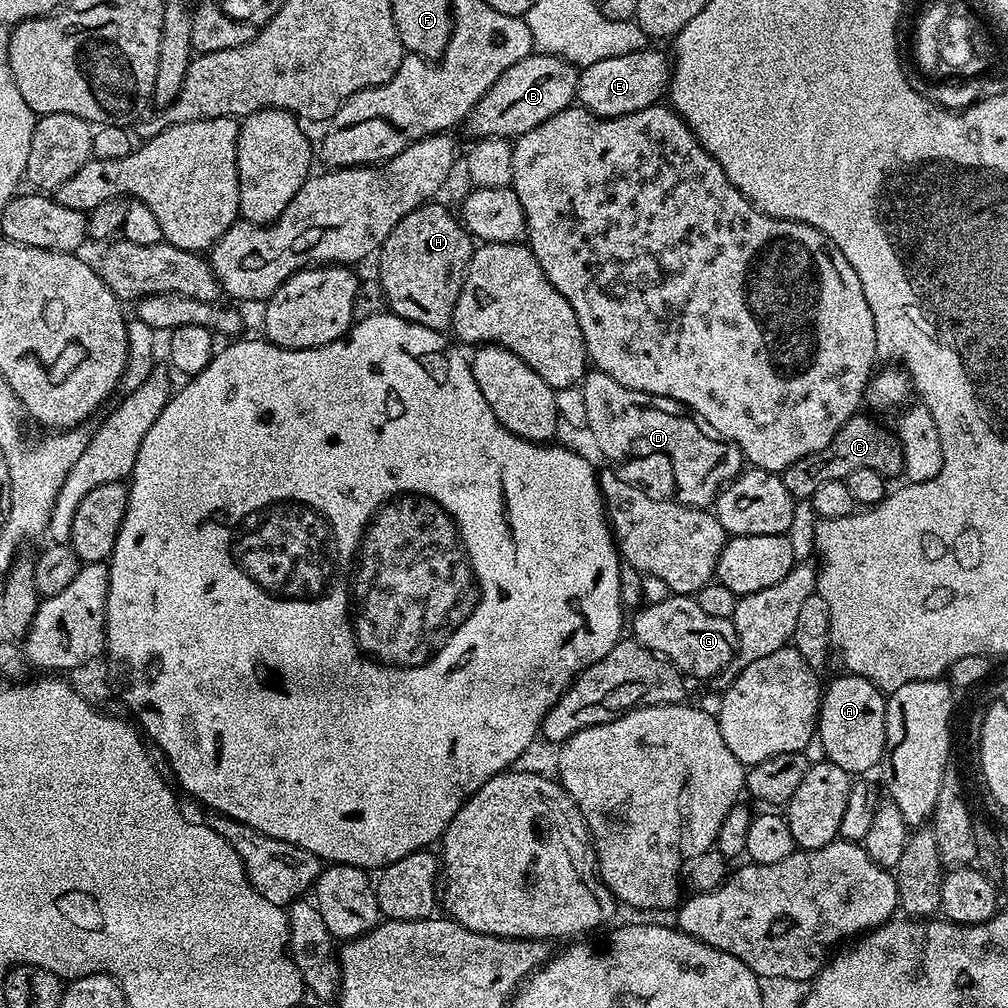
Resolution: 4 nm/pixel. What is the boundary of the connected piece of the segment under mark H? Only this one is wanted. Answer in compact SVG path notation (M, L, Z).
M436 203L421 204L413 212L406 214L402 222L394 226L394 230L390 230L390 238L386 238L378 253L378 261L380 260L378 279L384 291L387 307L393 316L401 316L418 326L448 330L452 327L454 306L458 302L458 294L462 290L472 261L474 237L457 217L456 220L452 217L450 209Z

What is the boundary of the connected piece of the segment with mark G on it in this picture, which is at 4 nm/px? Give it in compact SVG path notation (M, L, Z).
M668 594L665 600L656 600L645 603L635 613L632 620L631 639L637 640L642 646L649 648L651 652L657 652L659 656L669 660L677 670L685 677L697 676L700 680L708 680L719 677L720 673L730 666L730 662L736 656L736 631L729 618L714 618L702 611L702 606L688 594Z

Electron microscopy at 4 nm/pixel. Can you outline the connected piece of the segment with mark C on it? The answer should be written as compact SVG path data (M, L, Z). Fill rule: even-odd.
M864 415L851 416L846 426L834 434L830 446L818 450L818 454L806 454L806 458L798 458L798 462L782 473L786 490L790 490L793 500L811 500L818 486L835 480L844 481L853 470L878 470L878 474L886 478L899 477L903 473L904 451L900 440L889 429L887 432L878 421Z

